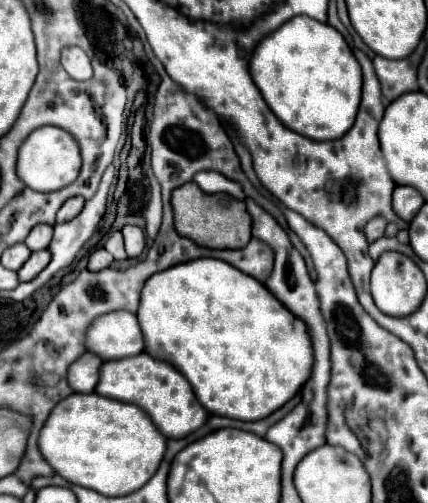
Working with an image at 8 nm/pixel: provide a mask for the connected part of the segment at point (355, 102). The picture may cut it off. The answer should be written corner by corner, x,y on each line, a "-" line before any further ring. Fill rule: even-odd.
310,17
290,19
280,29
260,41
250,59
250,73
274,115
296,133
314,141
330,141
340,139
354,125
362,97
362,71
346,39
334,27
314,21

